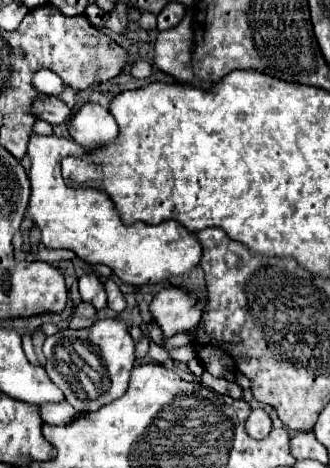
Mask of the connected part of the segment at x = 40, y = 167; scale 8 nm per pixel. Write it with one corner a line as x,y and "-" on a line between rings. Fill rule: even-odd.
31,135
27,155
31,159
29,181
31,199
25,217
41,229
41,243
47,249
71,249
87,263
107,265
127,285
167,283
171,277
189,273
201,257
201,245
193,233
175,221
147,225
123,225
113,203
97,189
73,189
63,183
61,161
65,157
83,157
85,147
63,137

